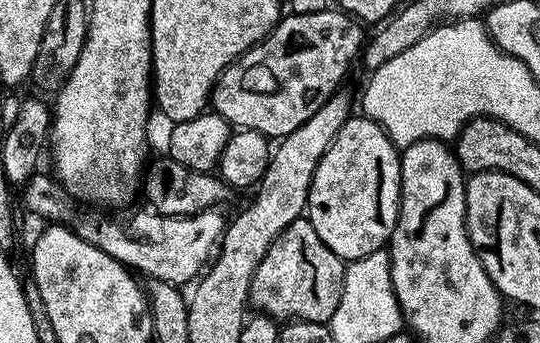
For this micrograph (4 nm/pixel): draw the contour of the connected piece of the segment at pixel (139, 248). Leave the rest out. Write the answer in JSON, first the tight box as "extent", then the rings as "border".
{"extent":[23,172,227,288],"border":[[[44,172],[34,174],[24,183],[23,190],[25,206],[31,213],[41,213],[43,217],[49,218],[45,220],[53,224],[67,224],[80,238],[107,252],[107,256],[111,256],[130,271],[138,275],[145,274],[146,279],[158,278],[170,282],[178,288],[184,287],[184,282],[192,283],[206,269],[227,225],[227,218],[217,208],[188,214],[182,218],[150,212],[148,209],[141,210],[130,218],[108,218],[105,215],[108,213],[105,212],[73,214],[74,203],[67,197],[64,189],[59,188],[58,183],[56,186]]]}

